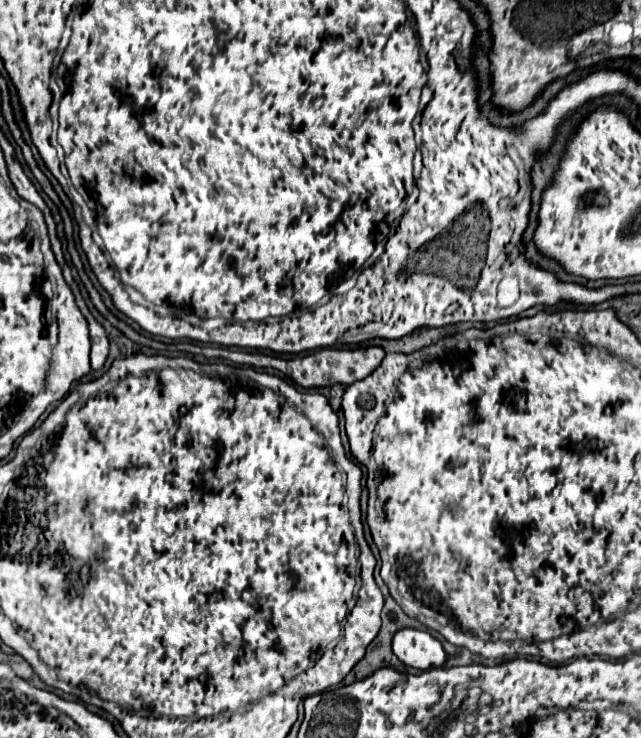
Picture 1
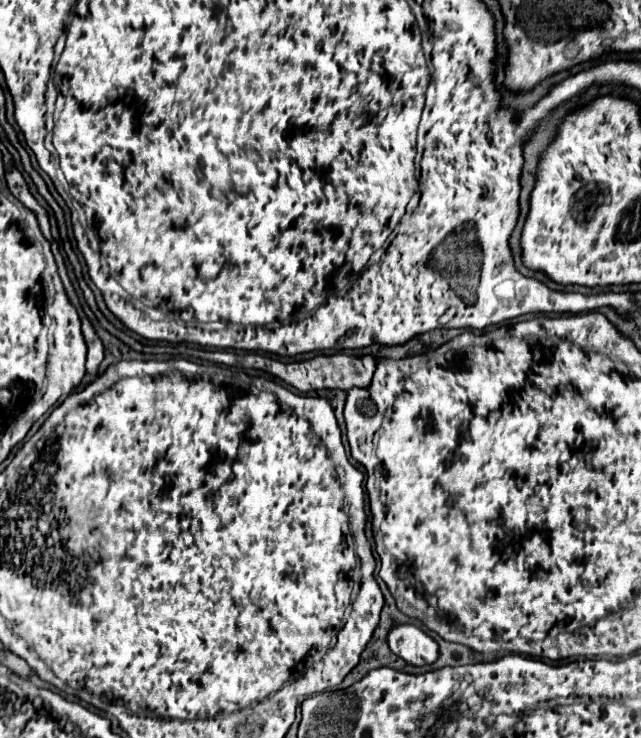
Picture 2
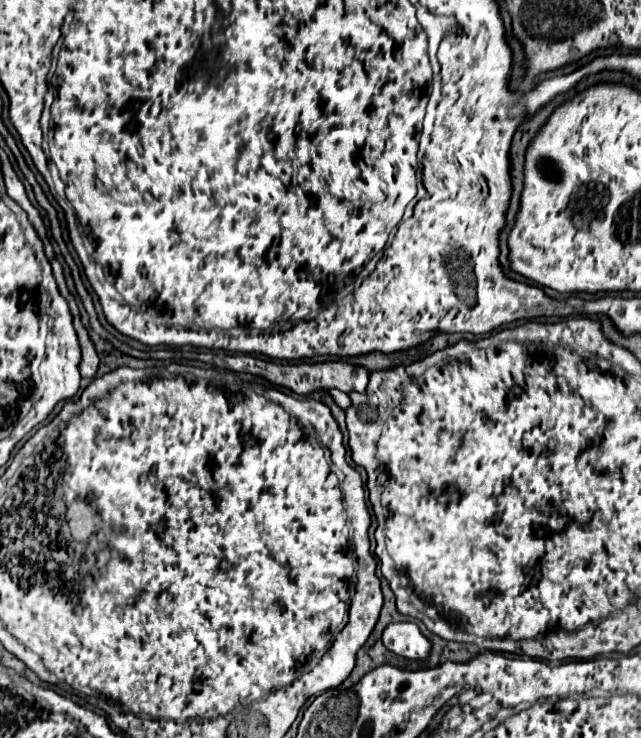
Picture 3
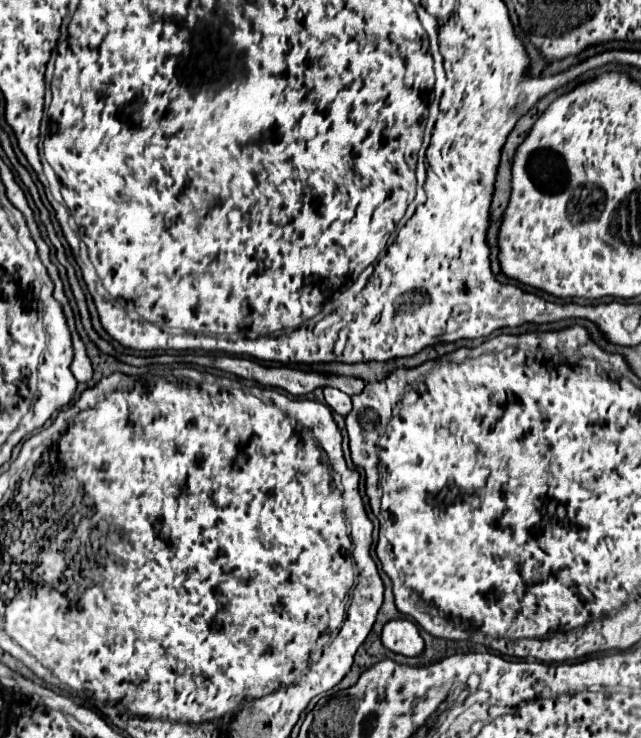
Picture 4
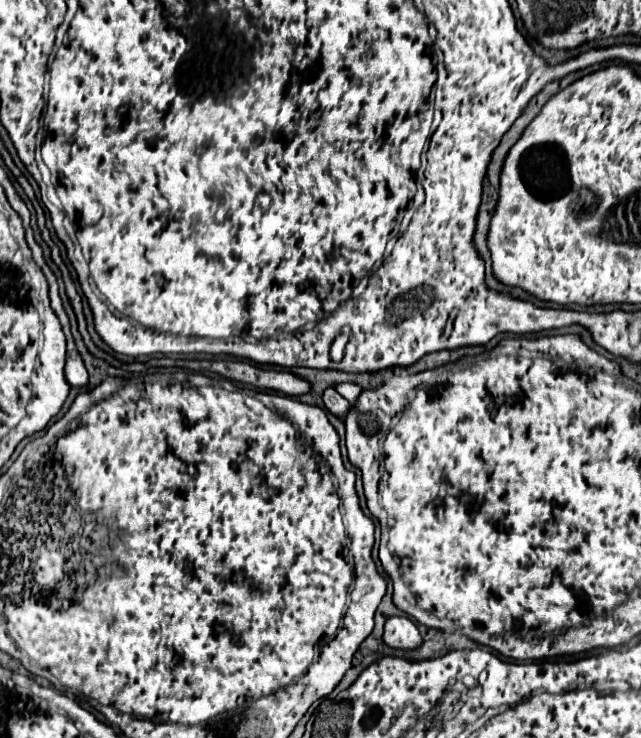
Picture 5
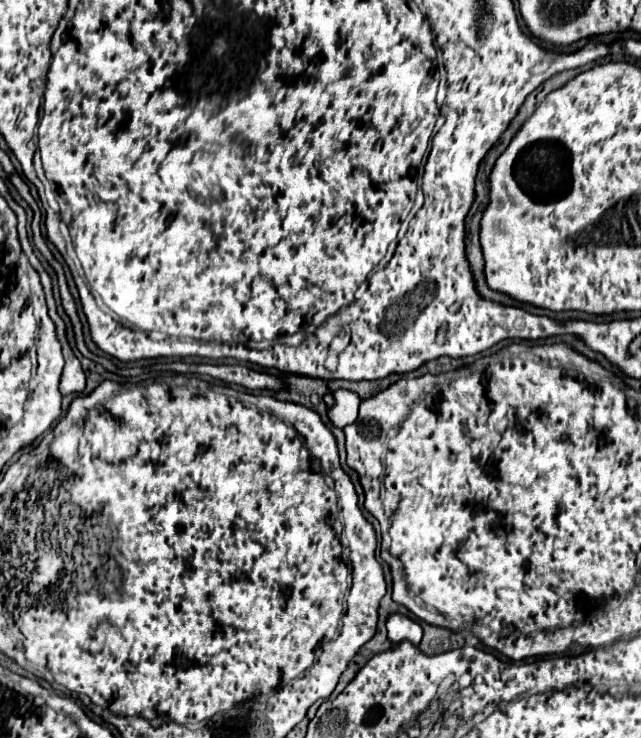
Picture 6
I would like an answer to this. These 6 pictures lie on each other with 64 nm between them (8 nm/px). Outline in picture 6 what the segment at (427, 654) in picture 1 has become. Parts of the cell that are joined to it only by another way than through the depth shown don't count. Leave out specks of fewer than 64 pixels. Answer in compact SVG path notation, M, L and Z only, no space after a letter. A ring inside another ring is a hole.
M390 614L386 628L388 628L388 638L392 644L400 644L402 640L410 640L412 644L420 644L420 640L422 640L422 628L410 616Z

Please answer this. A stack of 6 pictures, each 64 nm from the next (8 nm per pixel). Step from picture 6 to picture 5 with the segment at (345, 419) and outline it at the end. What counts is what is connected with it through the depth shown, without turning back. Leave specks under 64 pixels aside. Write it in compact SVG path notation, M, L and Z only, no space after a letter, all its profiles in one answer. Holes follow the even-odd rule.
M336 384L335 389L342 398L348 400L350 410L356 406L356 400L358 400L358 396L362 392L362 388L360 386L354 386L354 384Z

